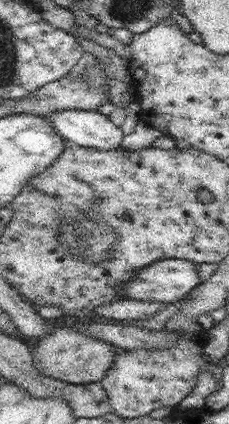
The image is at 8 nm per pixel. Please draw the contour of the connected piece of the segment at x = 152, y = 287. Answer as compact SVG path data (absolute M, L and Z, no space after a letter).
M167 258L152 263L124 285L127 298L164 304L181 301L203 285L200 265L194 261Z

